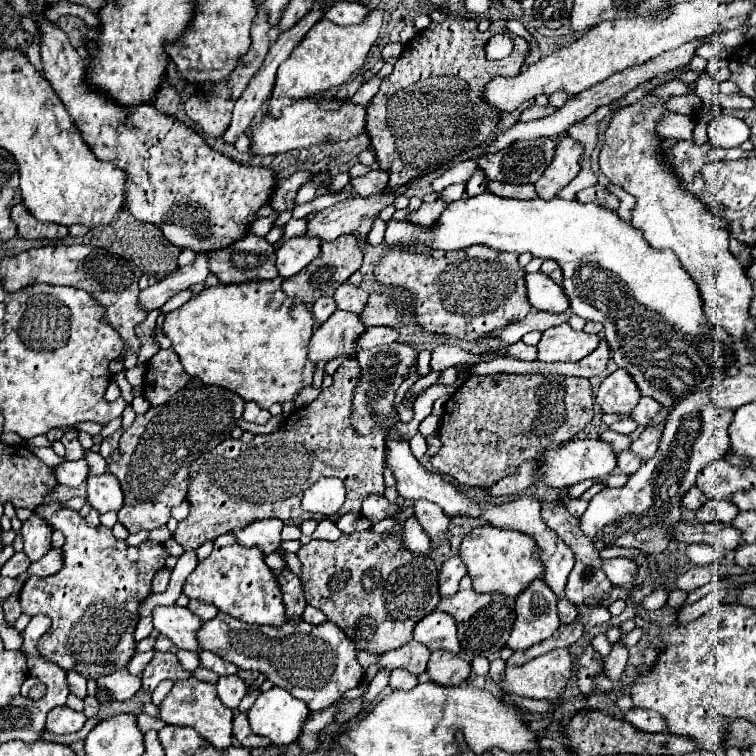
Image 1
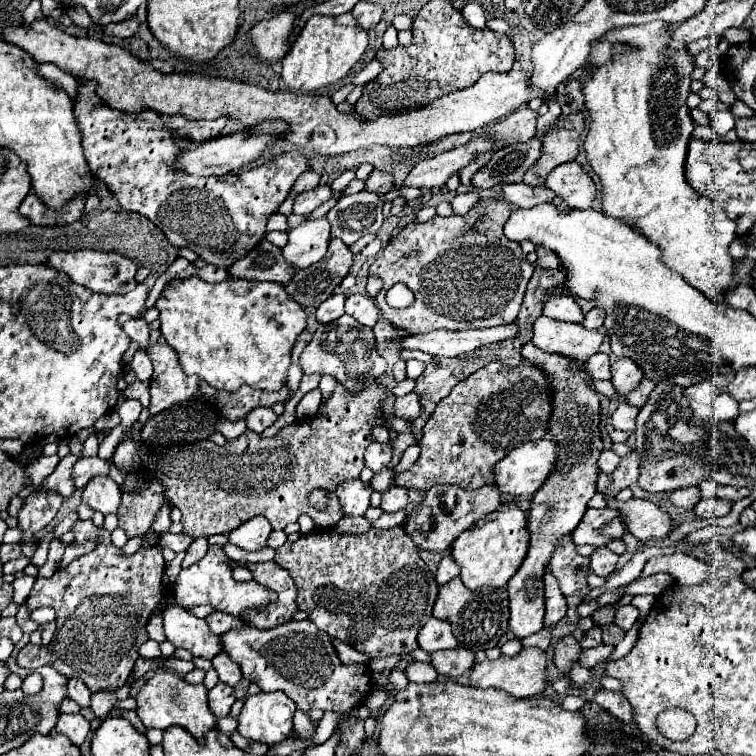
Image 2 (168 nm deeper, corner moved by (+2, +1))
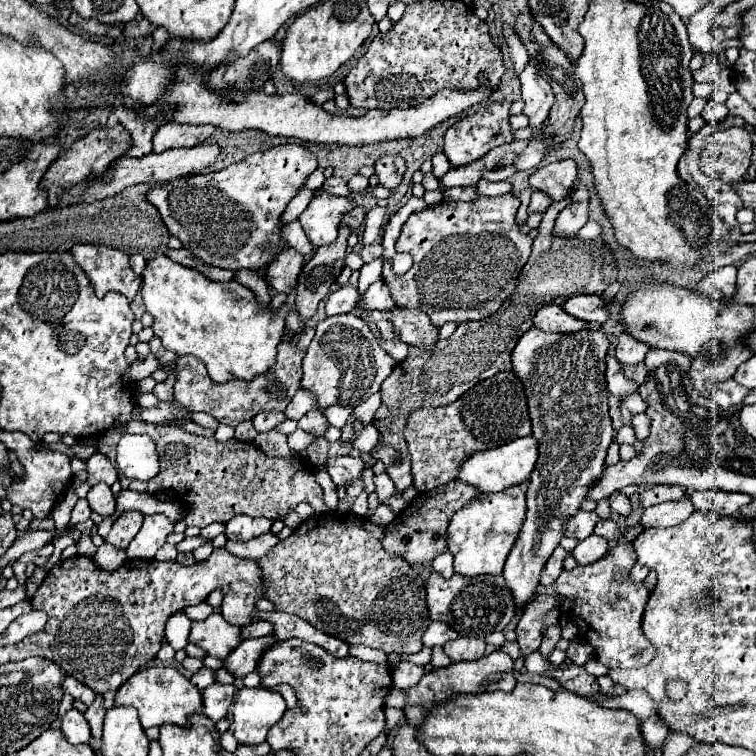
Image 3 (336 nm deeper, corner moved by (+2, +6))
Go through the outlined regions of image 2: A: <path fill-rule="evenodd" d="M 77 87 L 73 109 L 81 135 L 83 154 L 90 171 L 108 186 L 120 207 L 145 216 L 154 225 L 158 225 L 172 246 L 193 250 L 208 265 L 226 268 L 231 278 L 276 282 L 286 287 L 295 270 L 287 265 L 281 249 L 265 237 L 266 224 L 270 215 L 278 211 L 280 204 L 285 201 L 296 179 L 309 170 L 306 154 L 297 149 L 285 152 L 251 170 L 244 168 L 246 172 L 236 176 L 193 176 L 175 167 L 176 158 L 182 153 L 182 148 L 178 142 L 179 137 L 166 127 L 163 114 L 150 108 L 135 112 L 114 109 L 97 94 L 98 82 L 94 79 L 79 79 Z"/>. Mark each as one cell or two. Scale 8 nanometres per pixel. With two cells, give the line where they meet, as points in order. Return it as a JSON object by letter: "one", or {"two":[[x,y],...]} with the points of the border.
{"A":{"two":[[264,236],[244,255],[235,259],[226,268]]}}

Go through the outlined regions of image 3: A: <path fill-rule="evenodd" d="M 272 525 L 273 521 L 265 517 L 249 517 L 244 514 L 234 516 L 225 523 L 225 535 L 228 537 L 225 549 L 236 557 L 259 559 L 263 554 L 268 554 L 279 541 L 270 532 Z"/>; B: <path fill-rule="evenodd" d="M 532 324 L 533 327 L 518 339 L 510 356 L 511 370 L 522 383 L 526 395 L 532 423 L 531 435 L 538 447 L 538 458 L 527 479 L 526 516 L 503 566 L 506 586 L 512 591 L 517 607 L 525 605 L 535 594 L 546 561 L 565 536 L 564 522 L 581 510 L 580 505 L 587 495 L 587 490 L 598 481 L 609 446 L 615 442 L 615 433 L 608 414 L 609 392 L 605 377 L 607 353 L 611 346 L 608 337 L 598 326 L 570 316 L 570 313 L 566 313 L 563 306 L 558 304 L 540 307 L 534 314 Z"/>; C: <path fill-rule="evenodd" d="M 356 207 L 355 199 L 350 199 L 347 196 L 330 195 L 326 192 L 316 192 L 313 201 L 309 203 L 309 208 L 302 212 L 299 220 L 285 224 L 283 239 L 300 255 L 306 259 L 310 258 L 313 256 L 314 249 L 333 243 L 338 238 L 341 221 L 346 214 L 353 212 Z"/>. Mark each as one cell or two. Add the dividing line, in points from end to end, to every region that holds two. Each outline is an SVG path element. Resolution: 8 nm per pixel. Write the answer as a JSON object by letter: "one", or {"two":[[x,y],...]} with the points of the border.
{"A":{"two":[[269,532],[246,541],[228,540]]},"B":{"two":[[533,326],[550,332],[569,332],[592,326]]},"C":{"two":[[299,220],[304,235],[314,248]]}}

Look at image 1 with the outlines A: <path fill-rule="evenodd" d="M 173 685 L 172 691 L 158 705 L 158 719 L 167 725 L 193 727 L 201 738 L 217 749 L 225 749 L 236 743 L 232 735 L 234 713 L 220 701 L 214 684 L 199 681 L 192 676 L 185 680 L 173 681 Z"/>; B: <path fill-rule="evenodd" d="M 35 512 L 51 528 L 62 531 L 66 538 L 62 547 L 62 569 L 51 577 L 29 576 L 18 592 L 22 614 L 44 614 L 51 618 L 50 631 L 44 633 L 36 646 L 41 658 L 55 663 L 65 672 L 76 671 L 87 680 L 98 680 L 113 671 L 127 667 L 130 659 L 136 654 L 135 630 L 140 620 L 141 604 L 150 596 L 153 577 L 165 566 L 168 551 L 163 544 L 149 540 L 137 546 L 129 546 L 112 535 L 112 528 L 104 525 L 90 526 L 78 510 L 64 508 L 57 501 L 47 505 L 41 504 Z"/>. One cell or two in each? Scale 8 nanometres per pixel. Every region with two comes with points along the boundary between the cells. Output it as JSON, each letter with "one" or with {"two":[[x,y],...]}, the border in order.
{"A":"one","B":"one"}

